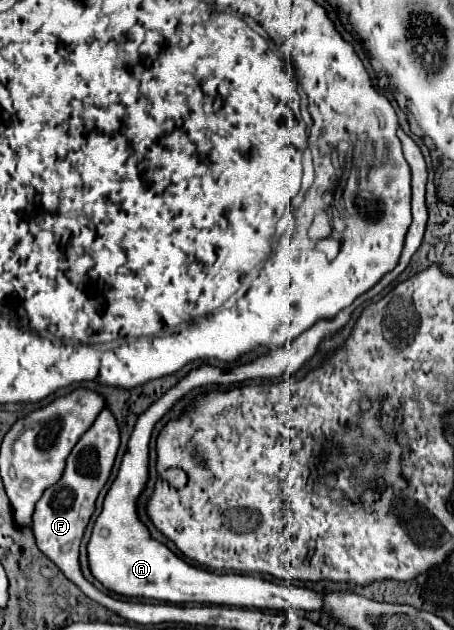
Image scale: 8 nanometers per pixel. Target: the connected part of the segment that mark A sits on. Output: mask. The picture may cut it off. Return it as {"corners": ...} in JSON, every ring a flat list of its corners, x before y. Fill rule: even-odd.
{"corners":[[401,129,397,131,397,137,401,139,403,145,403,155,411,167,413,173,413,223,405,235,405,245,401,251,401,259,397,263,397,267,393,271,389,271,373,289,369,289,369,293,363,293,361,297,357,297,353,301,353,305,341,309,333,319,319,319,313,327,309,327,305,333,301,333,295,341,289,341,289,345,277,347,245,365,237,365,229,371,221,371,219,367,213,365,201,365,193,371,189,371,183,379,179,379,177,385,173,385,165,395,161,395,145,413,141,413,141,417,137,419,137,425,131,433,129,445,127,445,127,453,123,455,121,461,121,469,117,473,117,479,113,481,105,501,103,501,103,511,97,517,97,523,93,527,89,545,87,545,87,561,89,561,89,569,91,575,103,583,109,591,125,595,125,597,141,597,141,599,157,600,159,602,168,603,213,603,213,605,235,605,235,607,255,607,255,609,285,611,287,609,303,609,303,611,323,611,325,609,325,601,321,593,315,593,313,589,305,589,305,587,295,587,295,585,277,585,273,581,261,579,261,577,253,577,240,573,223,573,217,574,207,569,197,569,187,565,183,559,179,559,169,547,165,547,163,543,157,543,151,539,147,527,139,521,137,517,137,509,135,509,135,501,141,495,141,491,145,489,145,483,149,479,149,471,147,471,147,451,149,451,149,439,151,439,151,431,153,425,171,409,171,405,175,401,179,401,185,393,189,393,195,387,203,387,203,385,233,385,239,381,247,381,247,379,275,379,275,377,283,377,287,373,297,371,309,357,315,355,319,343,323,341,323,337,327,333,335,333,339,331,351,317,353,309,369,299,373,299,377,293,381,293,391,281,395,281,399,277,399,273,407,267,411,255,419,249,423,233,425,233,425,225,427,225,427,207,425,207,425,183,427,183,427,165,425,159,421,155,421,149,415,145,415,141,405,135]]}

